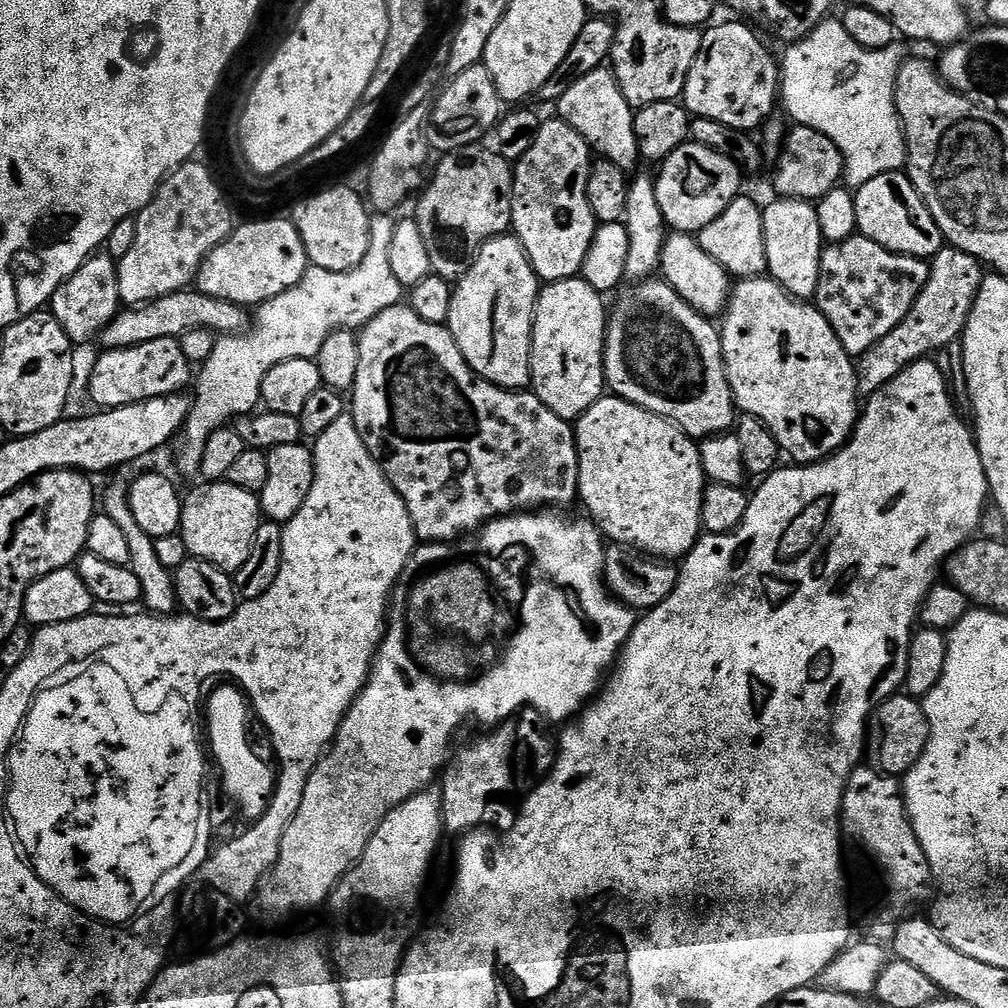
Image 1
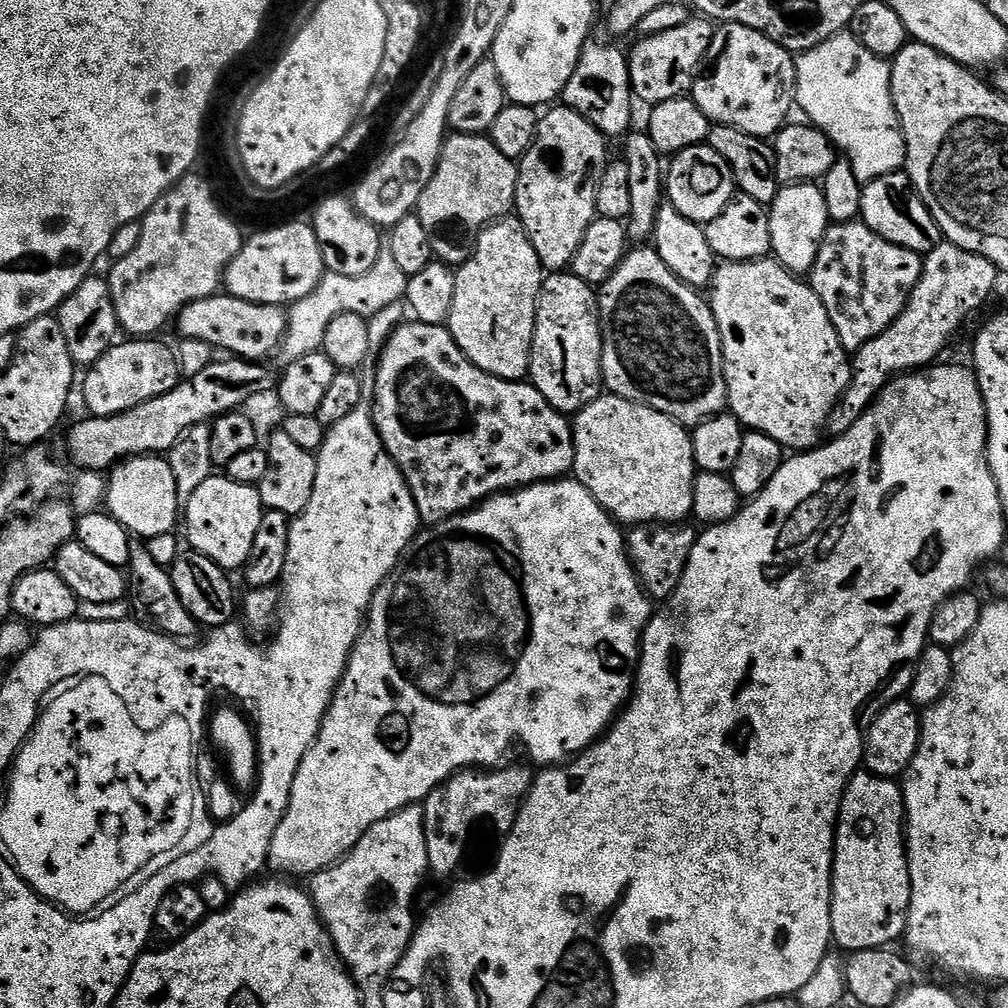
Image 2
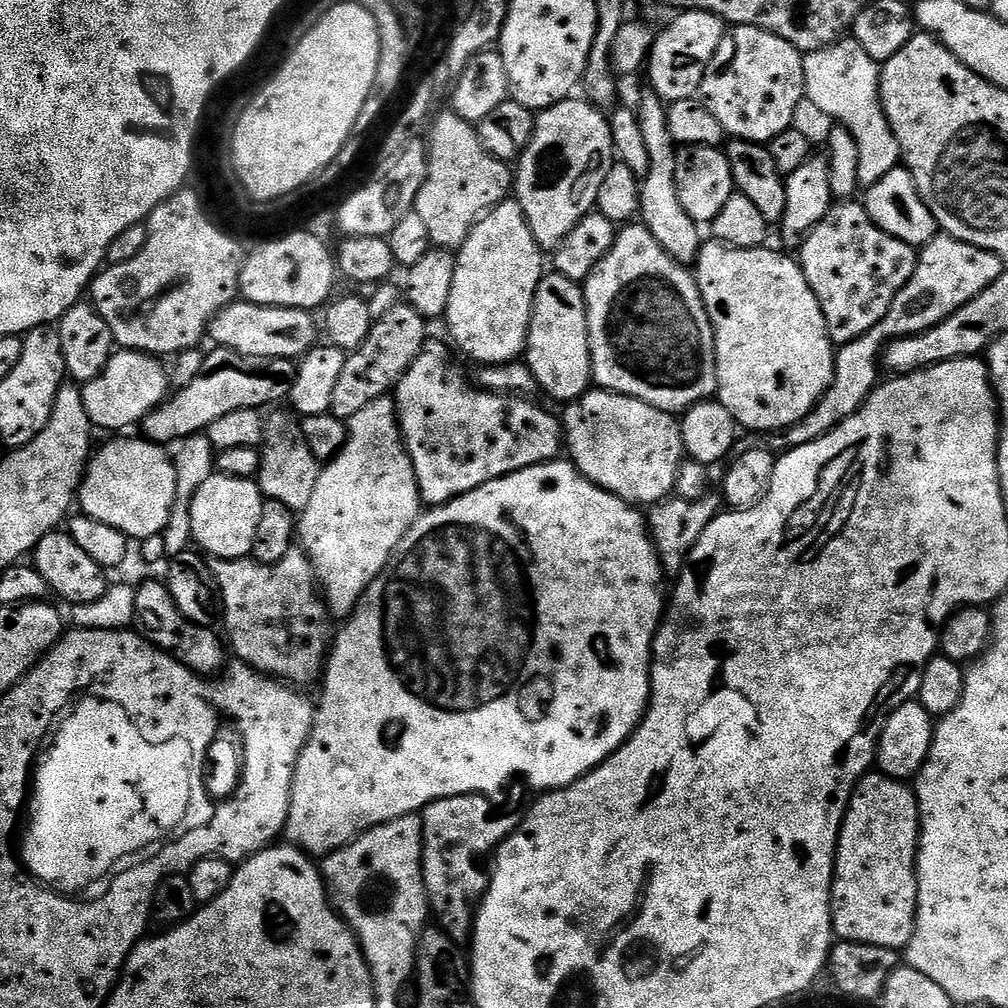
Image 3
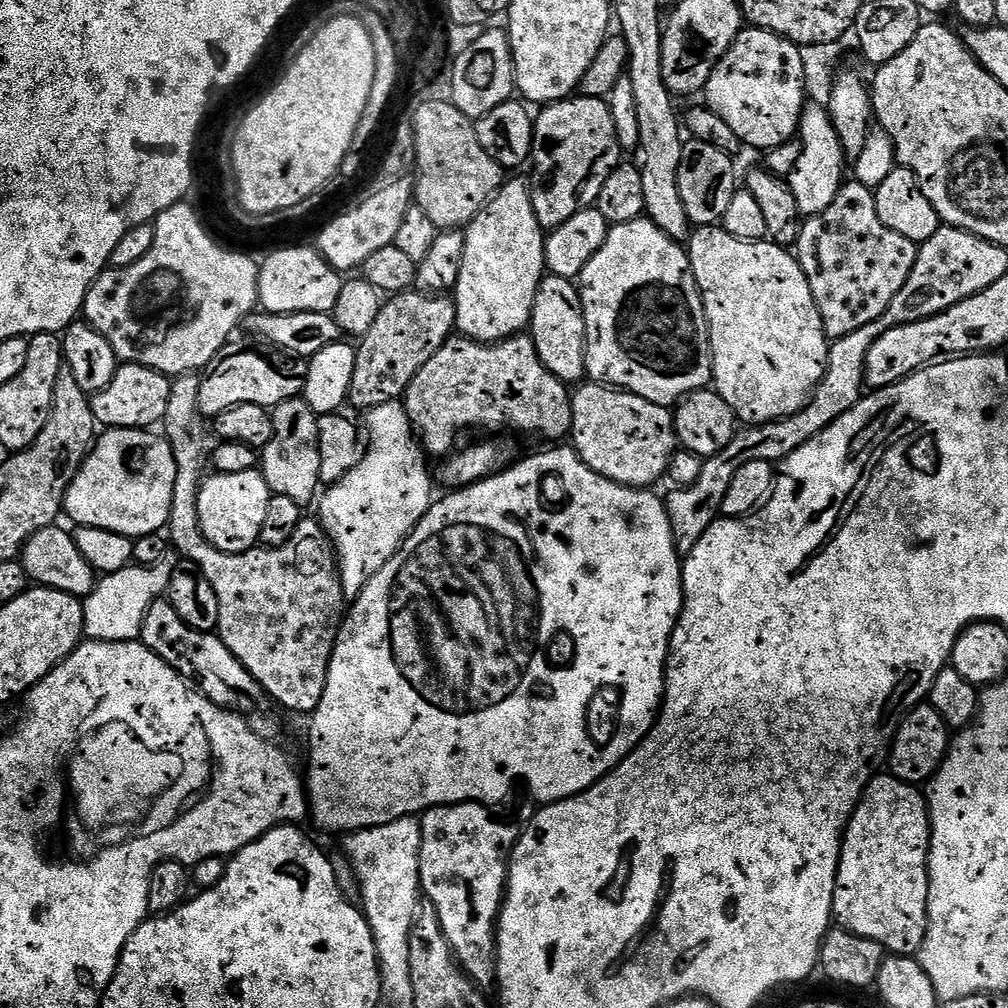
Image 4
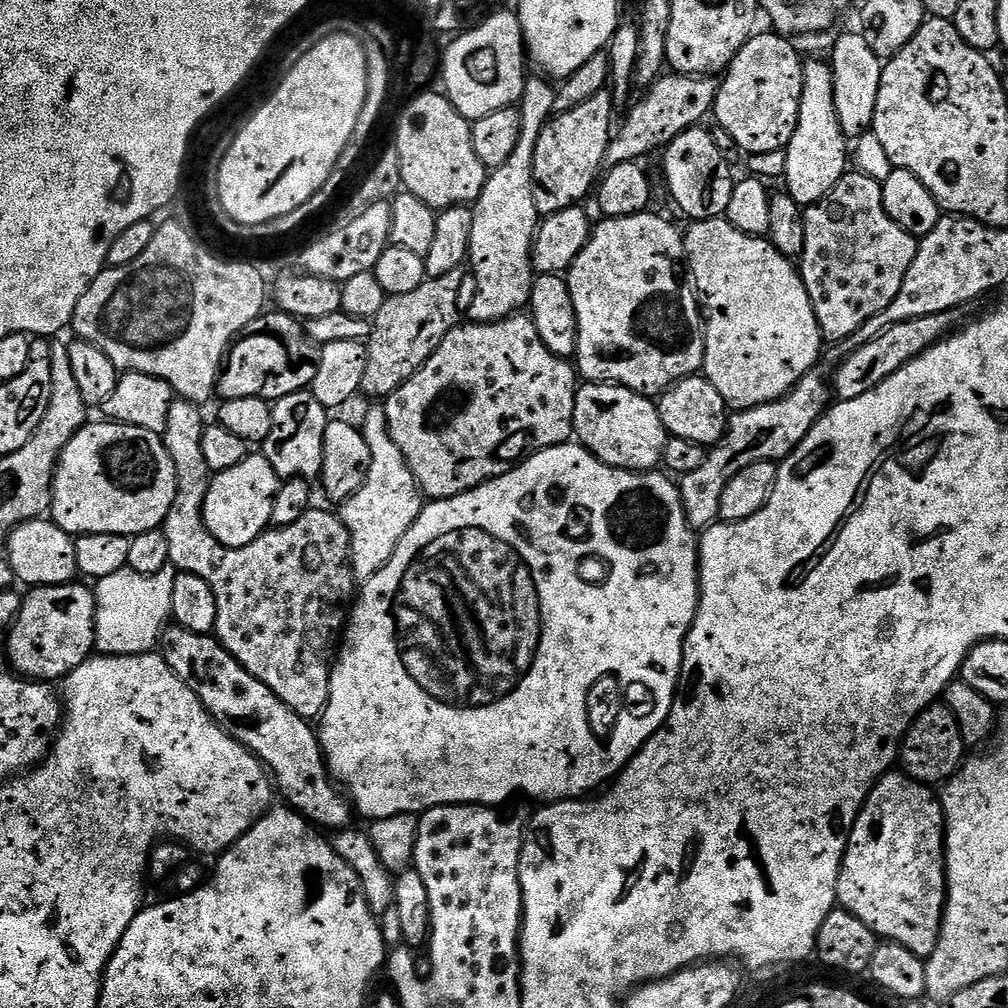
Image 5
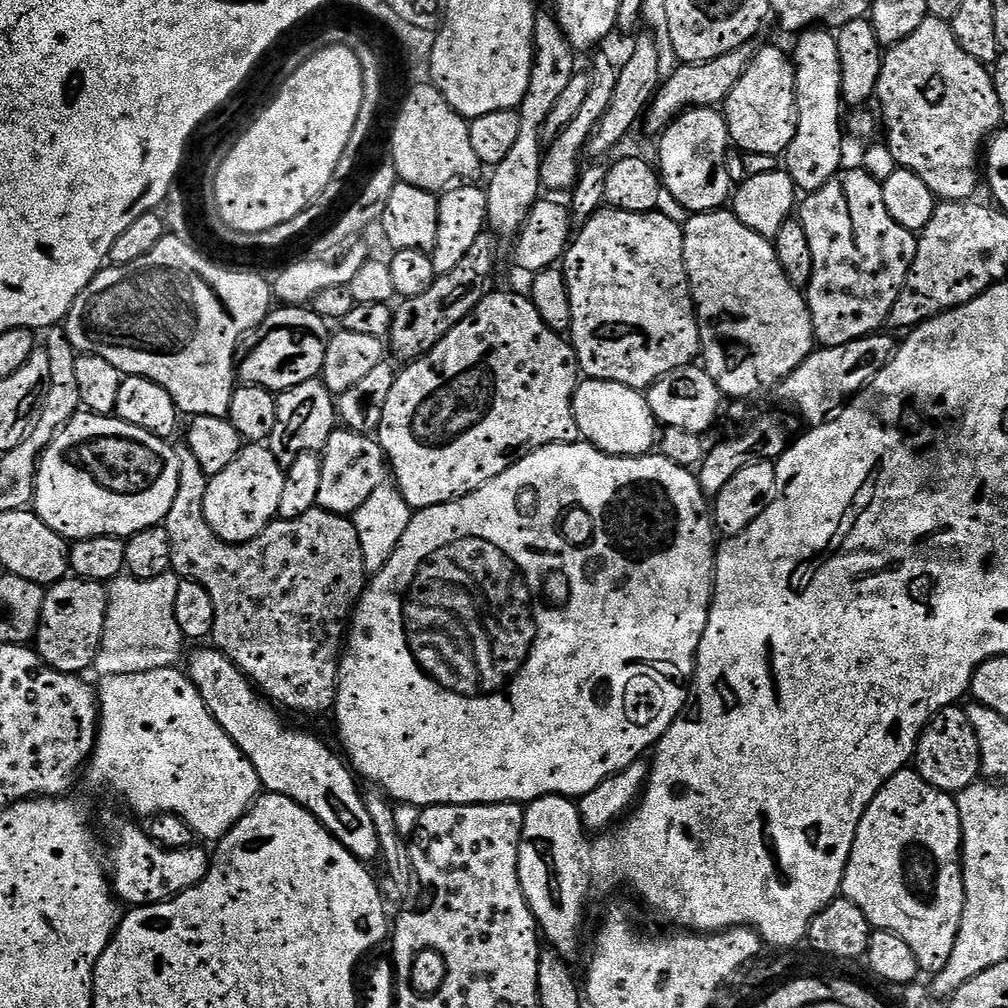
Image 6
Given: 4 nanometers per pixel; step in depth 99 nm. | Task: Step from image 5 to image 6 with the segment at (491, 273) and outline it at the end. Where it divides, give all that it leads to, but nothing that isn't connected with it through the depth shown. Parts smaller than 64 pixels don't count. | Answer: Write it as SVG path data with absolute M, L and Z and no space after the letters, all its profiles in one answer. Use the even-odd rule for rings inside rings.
M537 11L534 26L534 58L530 70L530 86L526 86L526 98L522 98L520 107L520 121L518 122L518 138L506 158L491 169L492 177L486 183L488 194L488 223L497 237L515 237L520 227L526 222L530 210L542 196L540 183L540 167L544 161L546 141L544 127L546 118L550 118L550 110L558 103L558 97L566 91L570 78L574 78L578 71L576 65L577 49L566 38L555 11Z

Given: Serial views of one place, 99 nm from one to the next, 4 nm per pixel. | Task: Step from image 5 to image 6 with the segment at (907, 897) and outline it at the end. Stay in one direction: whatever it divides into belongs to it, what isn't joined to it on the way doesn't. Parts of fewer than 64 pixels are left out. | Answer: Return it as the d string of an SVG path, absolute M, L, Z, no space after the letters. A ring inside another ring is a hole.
M914 770L894 774L874 794L870 806L858 822L854 846L846 862L840 891L843 899L854 902L873 929L893 932L914 950L921 973L935 974L950 962L964 909L964 865L960 862L962 826L955 795L926 782Z

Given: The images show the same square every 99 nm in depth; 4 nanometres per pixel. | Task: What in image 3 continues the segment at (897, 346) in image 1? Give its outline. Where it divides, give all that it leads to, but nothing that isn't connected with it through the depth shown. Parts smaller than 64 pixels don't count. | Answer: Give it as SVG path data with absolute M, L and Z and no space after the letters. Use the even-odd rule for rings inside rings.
M937 234L930 243L919 249L914 274L910 282L906 282L906 286L898 290L898 298L894 298L886 318L882 318L878 326L866 330L862 338L854 338L854 342L839 345L832 385L816 404L816 409L806 414L802 422L773 435L771 447L787 450L806 446L846 422L846 418L853 416L881 383L882 357L889 344L938 326L946 318L950 318L954 310L978 298L978 294L982 294L982 290L986 290L986 286L990 286L990 282L997 280L1005 270L1005 261L990 250L982 250L970 242L962 242L947 234Z

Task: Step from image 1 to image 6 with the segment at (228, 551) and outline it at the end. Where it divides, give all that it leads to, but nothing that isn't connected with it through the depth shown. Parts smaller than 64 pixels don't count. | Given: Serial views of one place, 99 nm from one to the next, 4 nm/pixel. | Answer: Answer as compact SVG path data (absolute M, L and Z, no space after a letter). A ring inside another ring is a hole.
M248 444L241 448L238 458L222 470L222 474L211 477L206 490L204 513L206 522L227 542L246 544L278 516L278 501L282 499L284 468L274 458L271 447L264 444Z

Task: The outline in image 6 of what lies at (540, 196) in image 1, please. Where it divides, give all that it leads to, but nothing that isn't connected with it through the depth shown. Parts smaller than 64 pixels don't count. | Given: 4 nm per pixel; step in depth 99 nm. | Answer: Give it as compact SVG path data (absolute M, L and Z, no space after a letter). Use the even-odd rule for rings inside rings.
M597 51L596 57L592 60L592 68L590 67L590 75L592 77L592 85L590 86L590 94L586 94L586 102L582 105L582 110L578 110L578 115L574 117L574 122L570 122L558 135L556 139L547 145L544 161L540 167L540 183L545 189L548 188L549 193L560 194L556 192L567 193L572 185L576 183L577 176L582 171L582 163L580 164L580 152L587 149L588 140L592 136L592 132L600 123L600 119L606 114L607 108L610 106L611 98L614 97L614 88L618 83L620 76L618 64L611 60L606 53Z

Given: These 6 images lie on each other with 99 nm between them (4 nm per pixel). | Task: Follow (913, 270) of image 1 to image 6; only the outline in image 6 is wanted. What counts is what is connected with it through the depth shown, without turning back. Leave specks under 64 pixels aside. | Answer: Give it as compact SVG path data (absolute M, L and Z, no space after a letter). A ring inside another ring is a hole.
M863 167L847 168L832 176L826 186L807 193L798 208L798 219L806 230L810 254L814 258L814 274L806 289L806 299L812 334L821 348L846 346L846 342L879 333L883 329L880 327L888 324L890 310L894 310L894 302L898 302L898 294L916 257L917 233L906 230L906 226L898 226L898 222L890 218L886 198L882 198L883 183Z

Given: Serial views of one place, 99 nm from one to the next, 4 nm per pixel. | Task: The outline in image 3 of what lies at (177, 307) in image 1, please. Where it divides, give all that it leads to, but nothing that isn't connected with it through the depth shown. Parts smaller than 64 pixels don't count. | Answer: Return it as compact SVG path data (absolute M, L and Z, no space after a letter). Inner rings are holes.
M240 298L228 304L209 324L207 335L212 344L222 348L233 348L243 356L258 358L286 358L291 360L305 356L318 343L318 320L306 308L276 308L252 304Z

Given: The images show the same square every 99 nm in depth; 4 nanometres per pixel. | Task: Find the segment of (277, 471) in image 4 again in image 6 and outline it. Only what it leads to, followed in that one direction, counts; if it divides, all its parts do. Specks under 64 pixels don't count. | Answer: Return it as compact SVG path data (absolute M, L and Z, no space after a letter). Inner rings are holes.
M317 378L310 382L302 382L302 386L294 386L290 390L276 396L278 406L278 422L274 422L274 434L270 447L274 458L281 466L286 466L298 454L307 452L323 453L330 434L338 428L338 404L334 393Z

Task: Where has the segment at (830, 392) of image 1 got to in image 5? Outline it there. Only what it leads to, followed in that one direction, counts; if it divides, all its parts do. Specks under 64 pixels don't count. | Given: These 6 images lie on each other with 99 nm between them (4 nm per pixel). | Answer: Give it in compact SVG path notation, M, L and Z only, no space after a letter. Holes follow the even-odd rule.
M726 218L698 220L689 223L689 225L688 232L686 228L683 233L684 256L686 257L686 268L690 273L691 283L694 285L694 291L702 309L702 323L704 326L704 366L702 375L704 379L710 382L710 386L714 386L714 390L718 390L718 394L722 394L724 403L732 410L762 406L772 400L781 399L807 372L812 371L822 360L822 348L820 352L822 337L818 326L818 318L814 314L810 294L806 294L804 279L800 277L797 265L793 261L787 260L768 239L746 234L742 230L738 230Z

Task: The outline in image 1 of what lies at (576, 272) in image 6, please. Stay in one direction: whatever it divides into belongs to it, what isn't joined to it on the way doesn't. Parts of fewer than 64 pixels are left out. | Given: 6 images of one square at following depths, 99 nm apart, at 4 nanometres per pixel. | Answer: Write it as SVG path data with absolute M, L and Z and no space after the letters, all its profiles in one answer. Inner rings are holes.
M663 279L642 280L628 287L619 293L620 301L610 308L608 331L604 338L607 387L626 402L671 420L697 442L727 433L737 423L738 409L724 369L724 351L717 325L709 317L698 314L698 310L691 308ZM628 320L636 321L628 328Z

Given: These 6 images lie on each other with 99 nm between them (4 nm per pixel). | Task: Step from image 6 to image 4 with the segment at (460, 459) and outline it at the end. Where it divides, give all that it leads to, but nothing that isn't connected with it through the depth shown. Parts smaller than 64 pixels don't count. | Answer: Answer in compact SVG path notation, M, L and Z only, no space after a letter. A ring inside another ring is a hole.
M453 334L418 370L402 397L404 409L412 423L412 431L418 437L425 453L429 457L444 458L457 447L456 439L460 432L477 424L480 428L521 428L524 432L533 432L548 442L560 442L572 430L572 398L569 385L552 374L538 356L531 335L517 334L497 340L494 344L482 344L478 340L469 340L467 336Z

